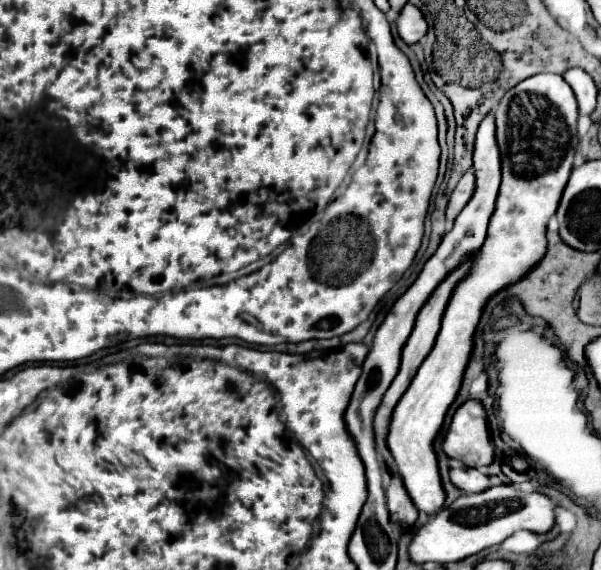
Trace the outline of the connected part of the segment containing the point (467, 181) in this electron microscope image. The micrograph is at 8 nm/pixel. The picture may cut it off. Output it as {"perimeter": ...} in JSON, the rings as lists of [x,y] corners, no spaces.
{"perimeter":[[[466,171],[460,179],[460,183],[456,185],[454,193],[450,195],[450,201],[448,201],[448,207],[446,207],[446,231],[450,231],[454,219],[458,217],[458,213],[464,209],[464,205],[468,203],[468,199],[472,197],[474,193],[474,171]]]}

